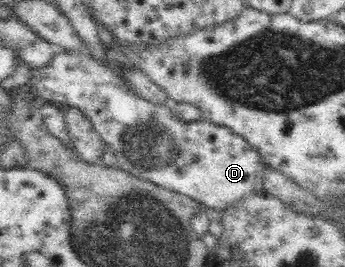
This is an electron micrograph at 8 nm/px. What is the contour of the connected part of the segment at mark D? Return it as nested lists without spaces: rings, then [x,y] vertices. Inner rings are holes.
[[[171,101],[154,102],[154,119],[172,135],[179,145],[180,155],[172,165],[148,171],[144,167],[132,167],[132,163],[126,161],[122,167],[130,176],[140,179],[148,177],[148,182],[156,184],[159,192],[166,190],[194,198],[214,216],[246,198],[266,194],[264,174],[268,165],[245,137],[210,120],[186,121],[175,111]]]

